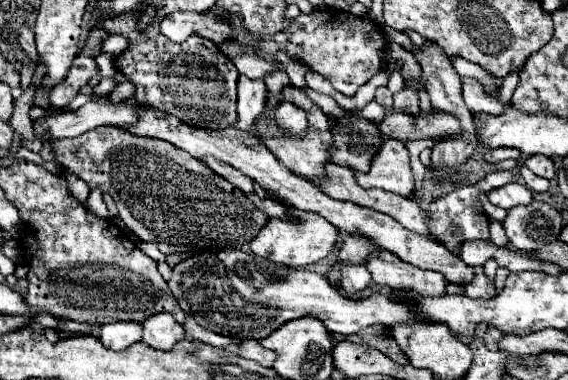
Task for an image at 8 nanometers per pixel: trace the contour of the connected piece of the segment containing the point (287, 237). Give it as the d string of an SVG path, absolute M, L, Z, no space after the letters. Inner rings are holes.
M305 213L301 223L291 223L285 219L269 219L261 233L251 241L251 251L273 263L283 263L287 267L305 267L327 257L335 247L339 229L333 227L325 217L317 213Z

